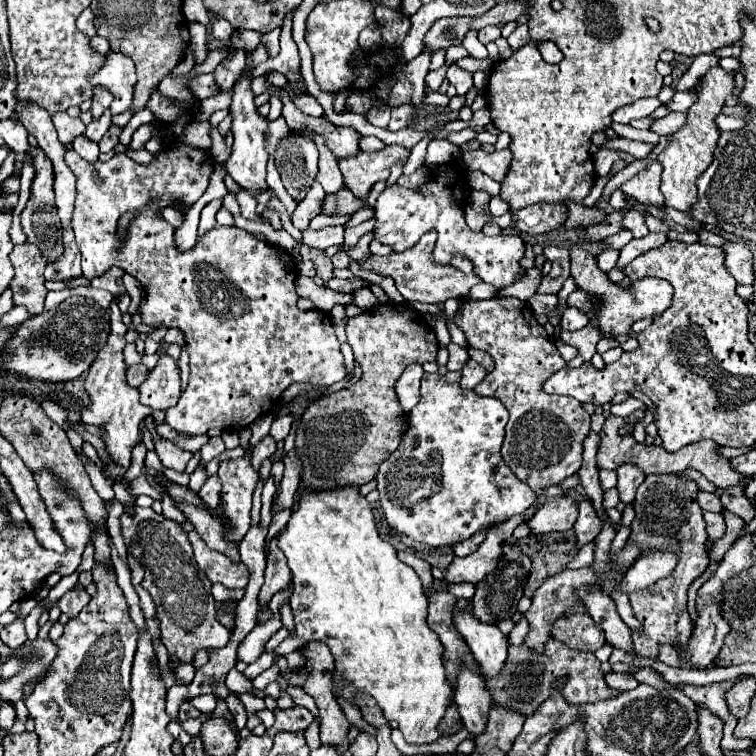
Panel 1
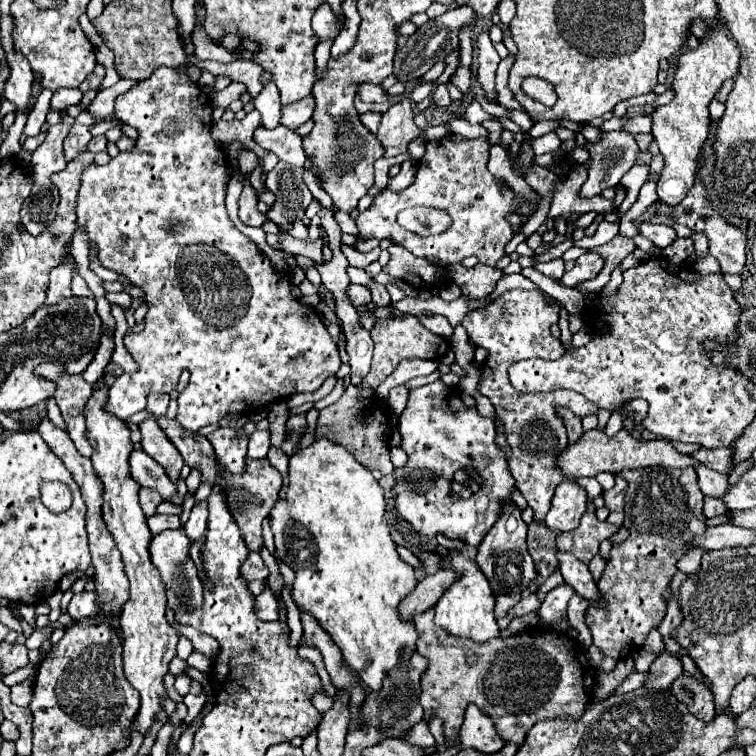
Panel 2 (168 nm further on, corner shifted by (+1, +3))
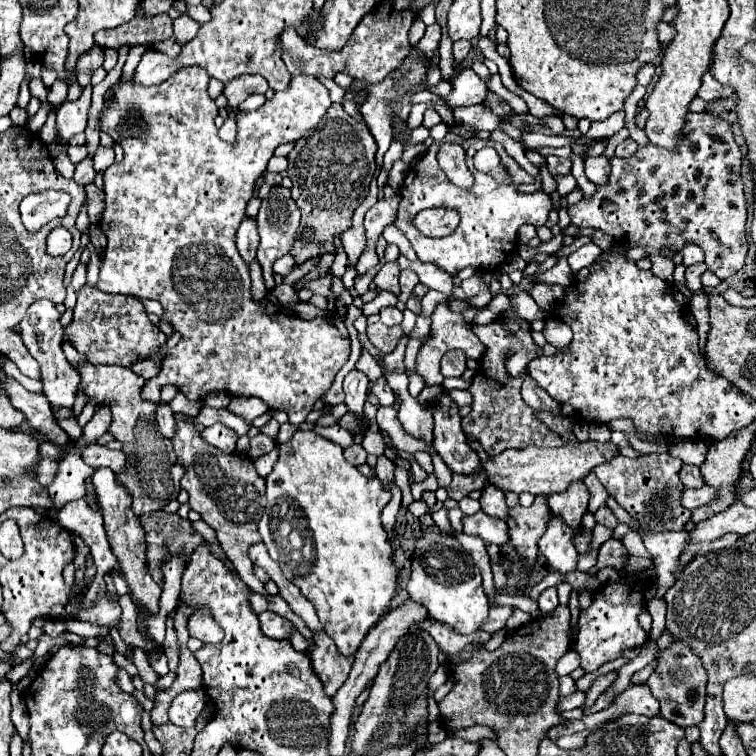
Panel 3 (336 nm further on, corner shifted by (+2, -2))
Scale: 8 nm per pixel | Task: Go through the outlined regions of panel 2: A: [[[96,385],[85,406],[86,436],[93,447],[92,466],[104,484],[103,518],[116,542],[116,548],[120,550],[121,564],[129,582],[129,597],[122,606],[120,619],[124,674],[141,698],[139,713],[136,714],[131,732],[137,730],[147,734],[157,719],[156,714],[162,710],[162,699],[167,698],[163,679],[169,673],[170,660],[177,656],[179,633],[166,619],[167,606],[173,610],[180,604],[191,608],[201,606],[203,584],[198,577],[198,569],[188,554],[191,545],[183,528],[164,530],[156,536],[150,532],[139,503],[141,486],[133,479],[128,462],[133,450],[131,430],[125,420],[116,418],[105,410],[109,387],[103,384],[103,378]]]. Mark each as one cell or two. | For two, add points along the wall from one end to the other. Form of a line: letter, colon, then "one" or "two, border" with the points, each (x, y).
A: two, border (153, 536), (150, 539), (148, 548), (149, 555), (165, 587), (167, 605)

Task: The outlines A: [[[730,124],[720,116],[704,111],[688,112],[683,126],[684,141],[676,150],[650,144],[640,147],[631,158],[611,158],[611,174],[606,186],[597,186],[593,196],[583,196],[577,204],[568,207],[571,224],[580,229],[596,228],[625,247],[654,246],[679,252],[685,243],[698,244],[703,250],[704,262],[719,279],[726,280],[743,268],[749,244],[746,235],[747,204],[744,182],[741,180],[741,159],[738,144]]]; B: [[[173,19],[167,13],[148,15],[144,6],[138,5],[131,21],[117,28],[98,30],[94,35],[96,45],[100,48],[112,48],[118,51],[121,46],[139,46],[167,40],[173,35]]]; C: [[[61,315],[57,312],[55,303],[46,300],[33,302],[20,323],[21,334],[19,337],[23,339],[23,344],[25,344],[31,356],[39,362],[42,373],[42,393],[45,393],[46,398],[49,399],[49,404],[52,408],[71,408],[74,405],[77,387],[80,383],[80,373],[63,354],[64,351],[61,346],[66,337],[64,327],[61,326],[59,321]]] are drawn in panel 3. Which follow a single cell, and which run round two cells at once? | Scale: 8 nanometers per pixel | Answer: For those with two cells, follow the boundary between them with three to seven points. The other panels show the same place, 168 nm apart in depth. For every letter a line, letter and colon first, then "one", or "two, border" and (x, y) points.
A: one
B: one
C: one

